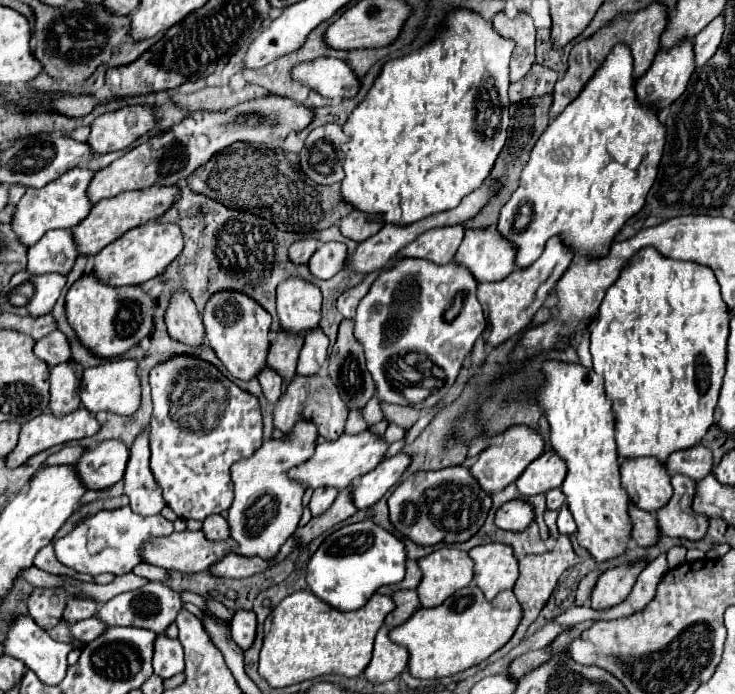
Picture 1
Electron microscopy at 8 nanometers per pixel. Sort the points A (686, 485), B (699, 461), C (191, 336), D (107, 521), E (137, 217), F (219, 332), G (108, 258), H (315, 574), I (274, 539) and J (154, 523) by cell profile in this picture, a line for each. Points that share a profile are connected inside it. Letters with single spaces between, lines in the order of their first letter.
A
B
C
D J
E
F
G
H
I

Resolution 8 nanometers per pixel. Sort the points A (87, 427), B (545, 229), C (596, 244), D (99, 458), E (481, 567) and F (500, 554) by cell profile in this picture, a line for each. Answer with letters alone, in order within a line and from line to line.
A
B C
D
E F

